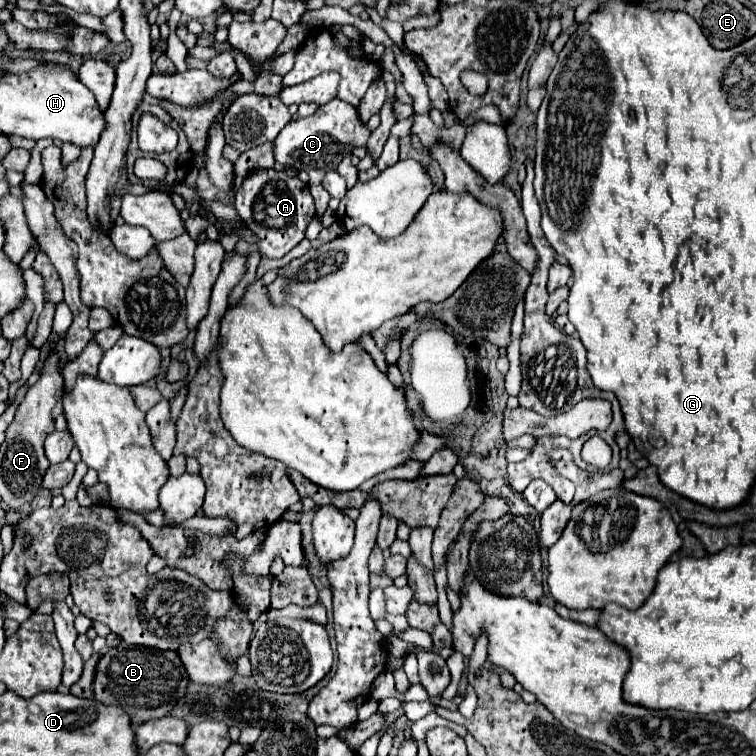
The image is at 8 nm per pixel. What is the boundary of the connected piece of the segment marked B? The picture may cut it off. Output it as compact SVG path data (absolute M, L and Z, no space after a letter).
M124 641L118 647L108 649L98 665L92 683L94 699L106 705L122 707L130 719L132 727L146 723L148 719L166 717L178 703L180 697L186 695L190 679L176 651L160 651L152 647L136 647L126 645Z

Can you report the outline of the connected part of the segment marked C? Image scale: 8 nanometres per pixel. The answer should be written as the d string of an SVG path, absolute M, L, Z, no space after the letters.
M332 99L326 105L320 105L314 115L304 119L294 119L286 125L274 143L276 163L292 165L310 175L314 187L322 187L322 181L328 171L334 171L344 157L350 157L356 147L366 147L370 137L370 129L362 123L358 109L354 105L346 105L342 99Z

